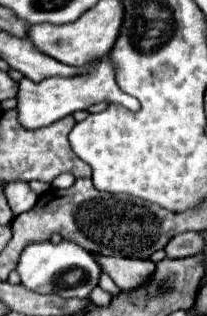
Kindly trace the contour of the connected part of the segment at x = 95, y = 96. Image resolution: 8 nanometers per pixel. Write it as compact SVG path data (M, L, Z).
M103 58L97 68L91 74L83 74L83 76L73 76L73 78L45 78L43 82L29 82L29 78L23 78L19 82L19 90L17 90L17 114L19 114L19 124L27 130L37 130L43 126L49 126L77 110L87 110L89 106L97 104L97 102L107 102L107 104L123 104L129 110L137 110L139 102L125 94L117 82L115 82L115 70L111 66L111 62L107 58Z

